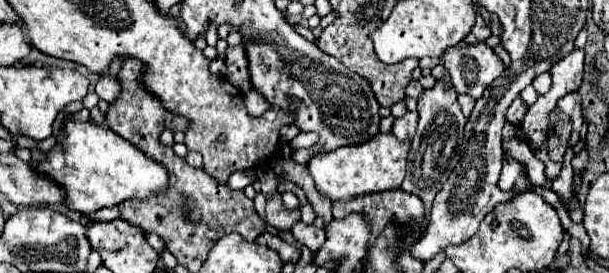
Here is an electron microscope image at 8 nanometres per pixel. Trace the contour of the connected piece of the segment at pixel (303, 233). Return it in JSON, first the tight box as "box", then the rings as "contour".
{"box":[291,222,325,254],"contour":[[[297,222],[291,230],[291,234],[295,236],[297,242],[301,242],[303,246],[307,246],[313,254],[317,252],[317,248],[321,248],[321,244],[325,242],[325,230],[319,230],[315,226],[305,226],[303,222]]]}

